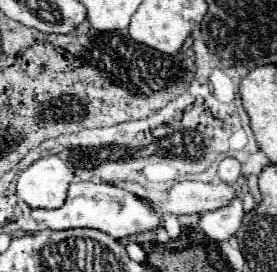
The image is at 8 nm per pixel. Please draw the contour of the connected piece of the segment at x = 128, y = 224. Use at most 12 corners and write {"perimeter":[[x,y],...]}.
{"perimeter":[[71,183],[47,229],[93,227],[115,239],[161,225],[119,185]]}

